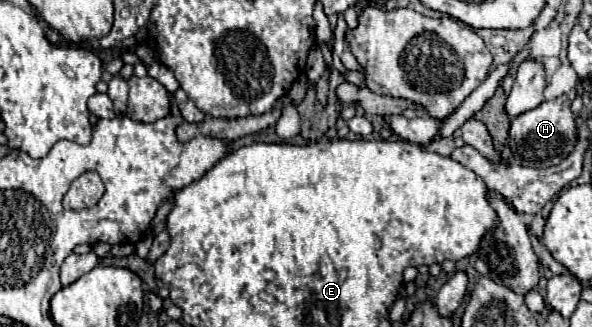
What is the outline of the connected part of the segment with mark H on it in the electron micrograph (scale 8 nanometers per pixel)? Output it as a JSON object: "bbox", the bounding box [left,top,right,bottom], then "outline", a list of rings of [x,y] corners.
{"bbox":[509,96,575,168],"outline":[[[559,96],[511,120],[509,148],[517,164],[531,168],[549,168],[567,158],[567,154],[571,154],[575,146],[575,114],[569,106],[569,96]]]}

